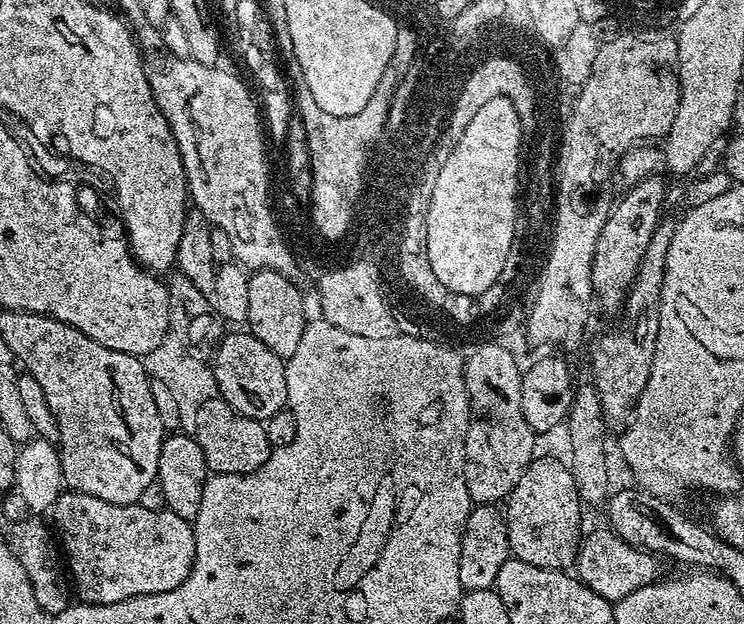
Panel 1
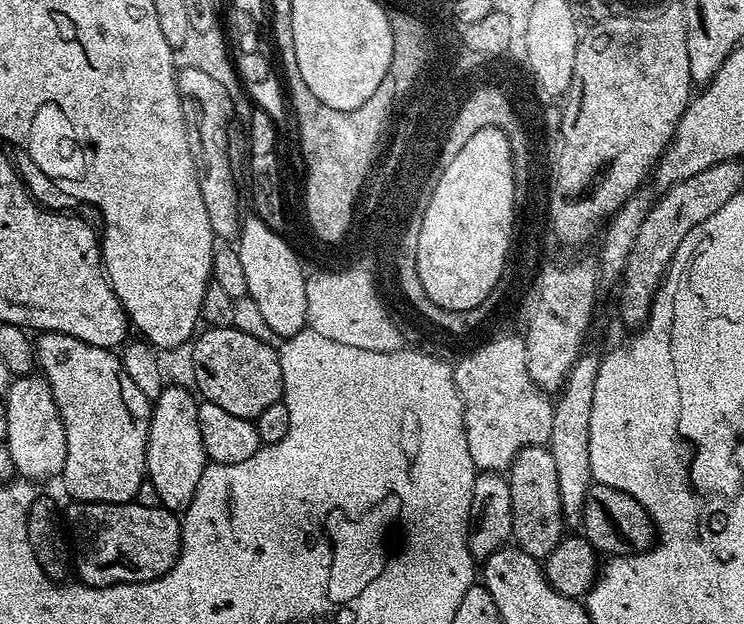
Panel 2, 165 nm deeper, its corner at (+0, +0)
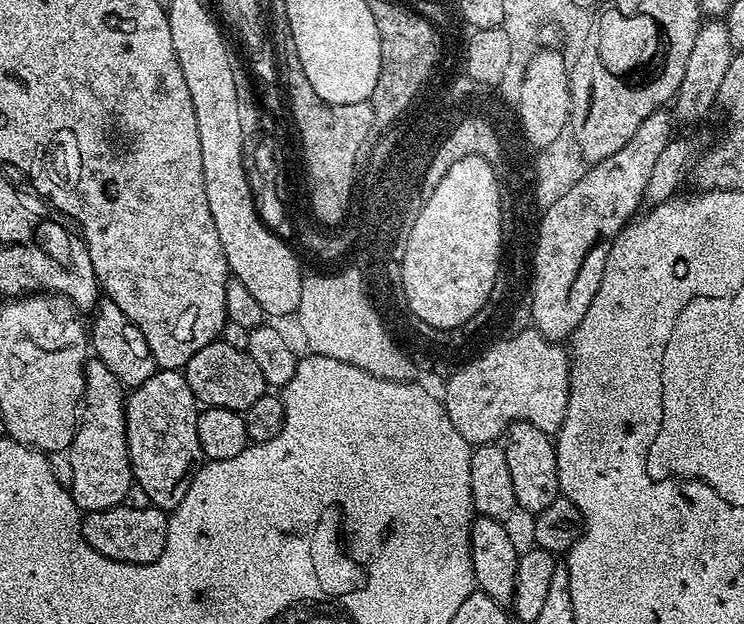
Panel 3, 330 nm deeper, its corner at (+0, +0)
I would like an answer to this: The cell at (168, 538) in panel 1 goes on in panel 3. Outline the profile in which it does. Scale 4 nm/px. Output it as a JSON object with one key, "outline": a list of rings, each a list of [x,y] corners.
{"outline":[[[117,506],[89,512],[81,519],[80,532],[91,548],[117,564],[152,564],[166,546],[169,513],[162,508],[134,510]]]}

